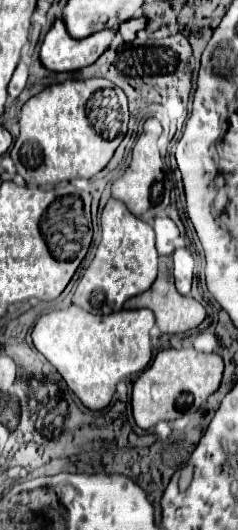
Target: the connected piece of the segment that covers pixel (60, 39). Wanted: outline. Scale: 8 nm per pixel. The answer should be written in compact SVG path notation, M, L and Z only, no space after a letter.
M57 19L43 39L39 53L41 65L55 73L83 69L97 61L97 57L109 47L115 35L115 29L105 29L101 33L93 33L93 37L77 41L69 37L63 19Z

